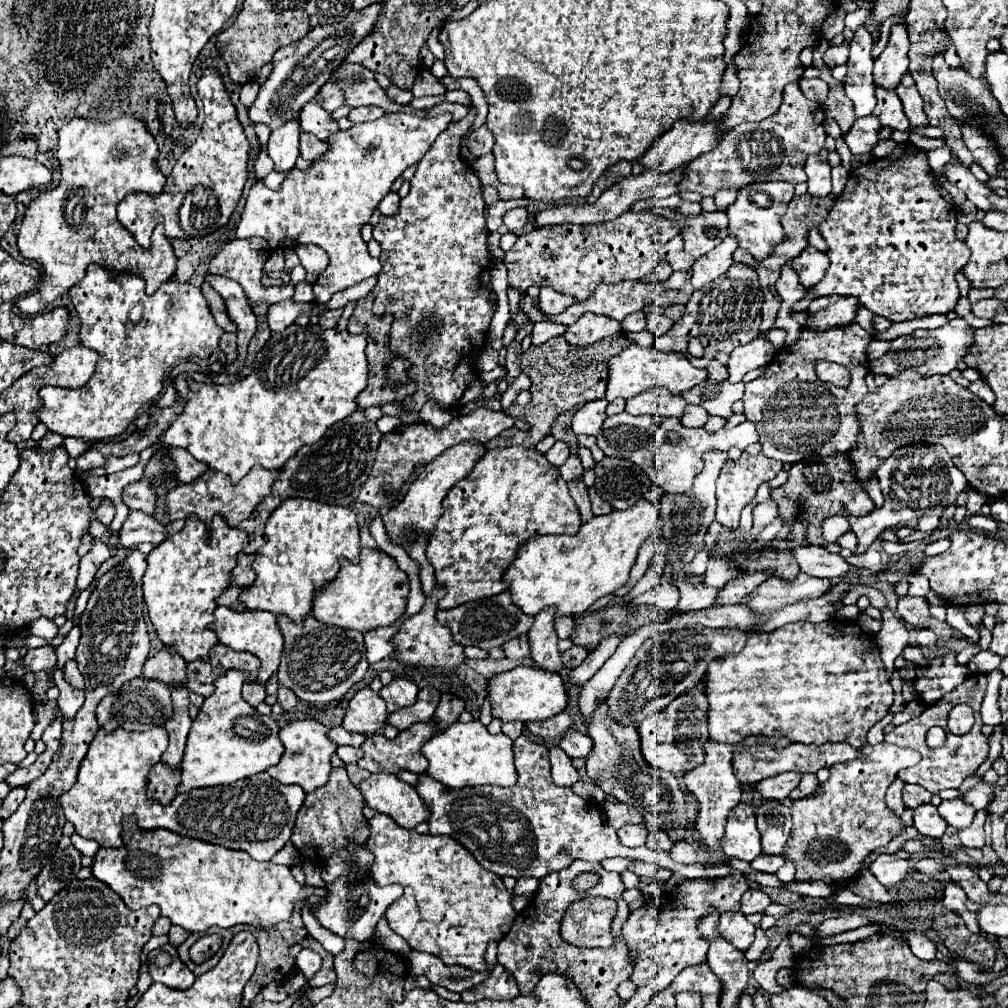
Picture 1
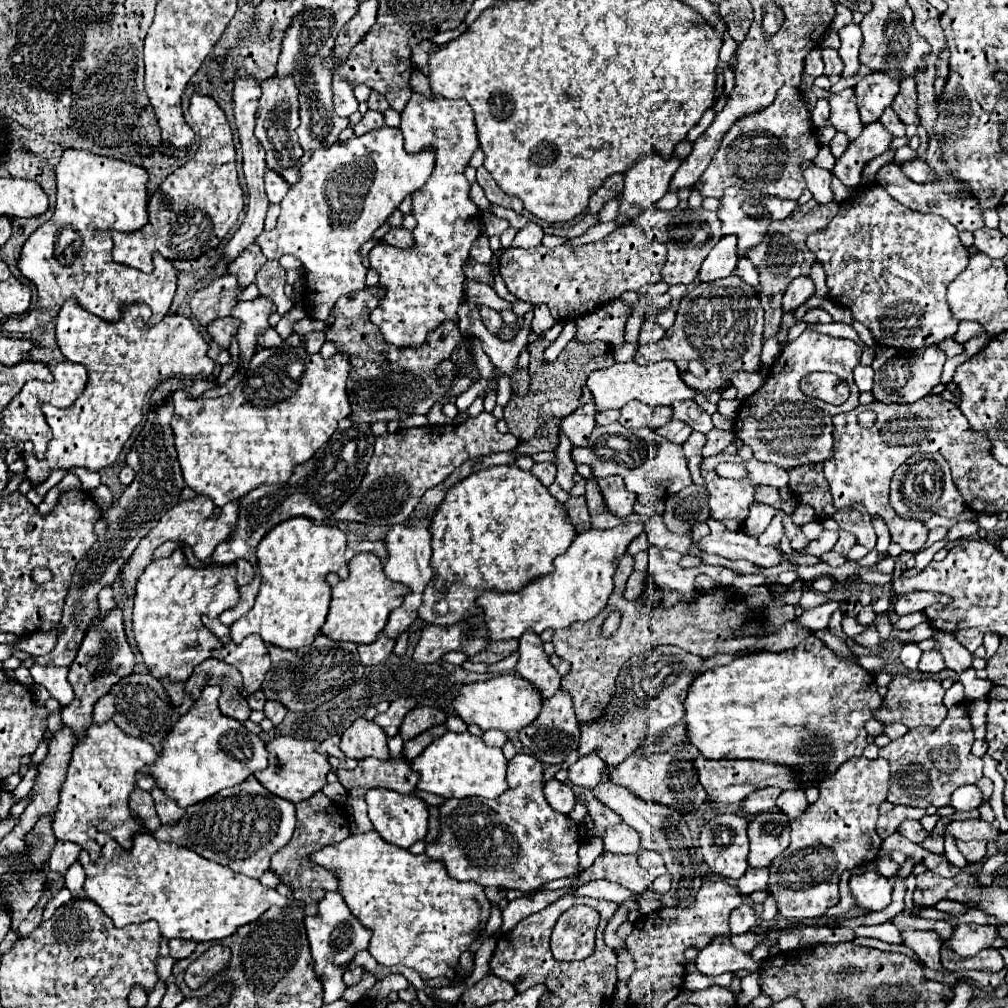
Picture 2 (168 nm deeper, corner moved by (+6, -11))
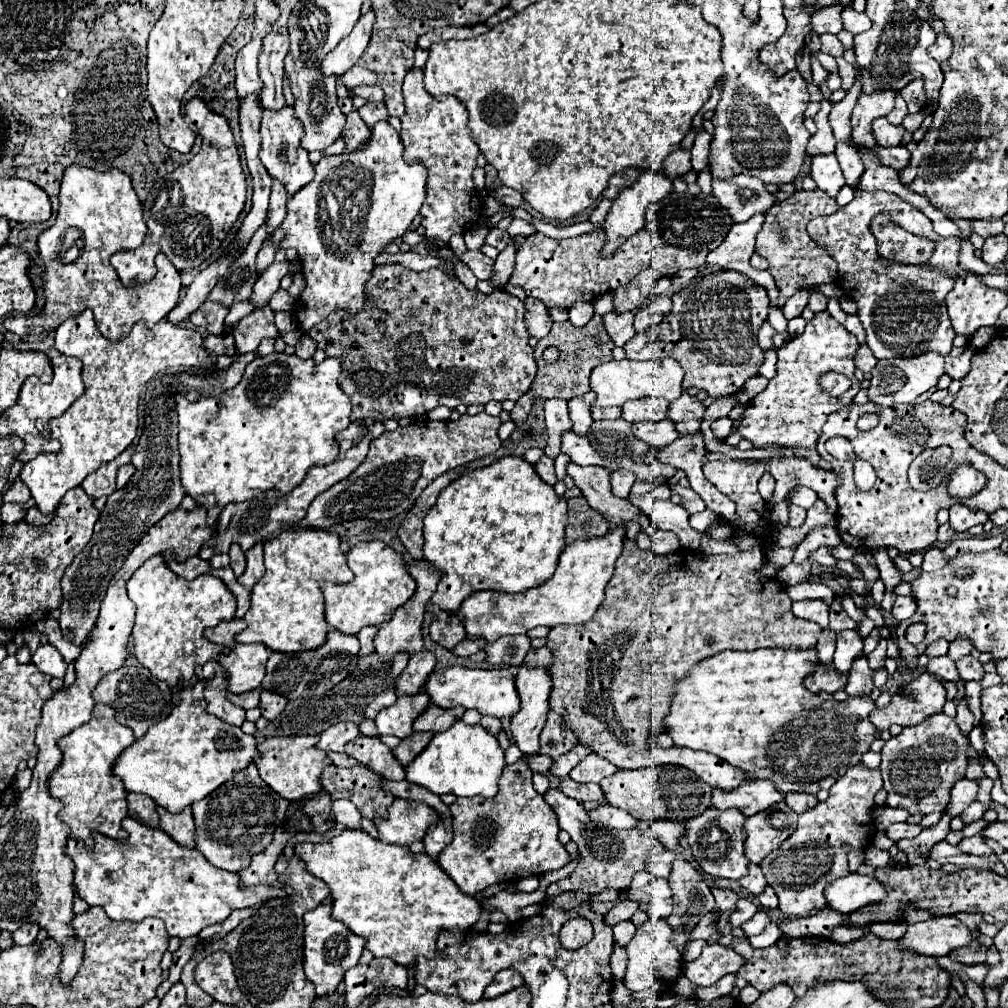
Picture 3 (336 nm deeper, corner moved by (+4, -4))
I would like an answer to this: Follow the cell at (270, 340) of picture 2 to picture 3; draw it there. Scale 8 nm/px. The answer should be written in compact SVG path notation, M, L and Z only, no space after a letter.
M265 304L263 308L257 308L251 316L243 318L231 334L235 338L237 354L255 352L263 338L277 338L279 332L275 328L273 312L269 310L269 304Z

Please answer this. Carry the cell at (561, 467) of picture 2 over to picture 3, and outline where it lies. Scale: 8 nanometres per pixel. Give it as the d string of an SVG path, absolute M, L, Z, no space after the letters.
M545 400L545 424L549 432L549 440L545 446L545 456L557 458L561 452L561 432L571 430L571 420L567 412L567 402L565 400Z

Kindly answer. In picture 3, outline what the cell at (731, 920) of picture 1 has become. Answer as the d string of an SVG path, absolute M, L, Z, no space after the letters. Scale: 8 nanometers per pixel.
M715 942L705 946L697 960L685 964L685 976L695 986L713 986L725 974L737 972L741 964L745 964L741 956L737 956L731 948Z

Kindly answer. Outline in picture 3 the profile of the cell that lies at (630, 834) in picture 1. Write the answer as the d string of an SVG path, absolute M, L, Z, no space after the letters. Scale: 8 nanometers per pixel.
M609 804L599 806L597 810L591 810L589 816L593 822L607 826L607 828L625 828L627 830L627 828L637 826L637 820L633 816L629 816L629 812L625 812L621 808L613 808Z

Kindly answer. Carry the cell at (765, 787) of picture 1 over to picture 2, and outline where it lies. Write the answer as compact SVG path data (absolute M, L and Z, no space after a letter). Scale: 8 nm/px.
M765 787L765 789L759 789L759 791L753 791L747 799L743 799L741 807L743 807L743 813L751 813L751 815L757 815L757 813L763 813L763 811L769 811L775 807L775 801L779 797L783 789L779 787Z

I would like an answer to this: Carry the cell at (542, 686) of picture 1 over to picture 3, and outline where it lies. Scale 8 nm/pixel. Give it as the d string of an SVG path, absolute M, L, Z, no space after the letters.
M451 666L445 670L435 670L429 674L423 686L425 694L431 696L431 702L441 706L441 708L453 708L453 706L463 706L463 708L475 708L483 716L513 716L519 708L519 696L515 690L515 678L511 676L509 670L505 668L495 668L495 670L483 670L483 668L467 668L467 666Z

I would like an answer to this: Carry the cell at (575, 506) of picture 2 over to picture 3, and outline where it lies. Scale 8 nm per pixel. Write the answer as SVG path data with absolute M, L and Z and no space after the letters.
M583 496L569 498L569 518L565 526L565 540L567 544L573 544L583 538L593 538L593 536L603 536L609 532L609 524L605 518L601 518L593 508L589 508L583 500Z

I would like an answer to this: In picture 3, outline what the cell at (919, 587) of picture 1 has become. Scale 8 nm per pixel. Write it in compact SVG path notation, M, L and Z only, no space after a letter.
M897 596L895 604L893 604L893 610L891 610L893 618L901 622L901 620L911 618L913 612L915 612L915 600L913 600L913 596Z

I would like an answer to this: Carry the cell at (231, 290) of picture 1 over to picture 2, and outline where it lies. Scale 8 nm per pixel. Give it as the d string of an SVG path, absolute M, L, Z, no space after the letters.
M221 317L221 319L215 319L215 323L211 323L211 327L207 327L207 331L211 333L213 341L223 347L223 349L229 349L231 345L231 339L237 335L239 331L239 321L235 317Z

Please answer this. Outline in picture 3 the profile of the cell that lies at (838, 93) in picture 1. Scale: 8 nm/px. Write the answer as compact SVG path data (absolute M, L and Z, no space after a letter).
M839 142L837 150L835 150L835 156L837 156L839 164L841 164L841 170L843 170L845 178L847 178L847 184L851 188L857 188L857 184L859 184L863 172L865 172L865 166L863 166L857 150L849 142Z

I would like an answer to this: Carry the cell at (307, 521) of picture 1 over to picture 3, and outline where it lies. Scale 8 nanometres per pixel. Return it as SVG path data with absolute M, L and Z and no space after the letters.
M283 528L283 532L279 534L279 536L275 536L275 538L271 538L271 540L267 540L265 542L265 574L263 574L263 578L253 586L253 590L251 590L251 608L249 608L249 612L245 614L245 622L247 622L247 628L243 630L243 632L239 632L237 636L235 636L235 640L237 642L259 642L259 644L265 644L269 650L273 650L273 652L305 652L305 650L313 650L313 648L319 648L321 644L325 644L325 640L327 640L327 632L329 632L329 624L327 624L327 620L325 620L325 616L323 616L323 596L321 596L321 590L319 590L319 586L321 586L321 582L341 582L341 584L345 584L345 582L351 582L355 576L353 576L353 572L349 570L349 566L347 566L347 558L345 558L345 554L339 550L339 536L337 534L333 534L333 532L327 532L327 530L311 530L311 528L305 528L305 530L291 530L291 528Z

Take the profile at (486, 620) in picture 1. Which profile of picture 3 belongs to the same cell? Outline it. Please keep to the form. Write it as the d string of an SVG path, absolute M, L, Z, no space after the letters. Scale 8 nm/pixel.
M423 650L417 656L411 656L409 664L405 666L405 670L399 674L399 678L395 682L395 694L397 696L415 696L421 690L427 676L433 672L433 668L435 668L433 652Z

